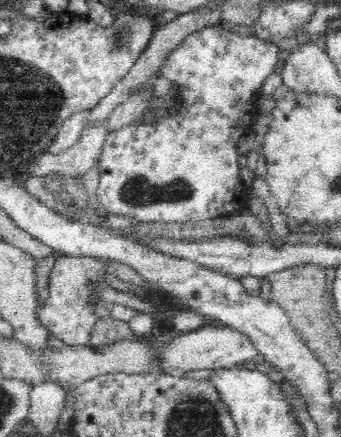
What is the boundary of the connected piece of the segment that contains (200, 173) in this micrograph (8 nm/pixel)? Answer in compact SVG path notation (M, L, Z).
M220 24L188 34L159 69L159 76L182 87L178 101L184 108L155 117L150 122L138 118L130 126L108 132L99 162L102 171L97 192L100 206L112 214L138 219L142 224L185 224L228 217L238 212L238 200L234 200L234 196L240 196L243 184L238 168L238 140L250 127L258 108L250 102L252 95L270 74L276 72L278 62L280 48L256 35L242 36Z

